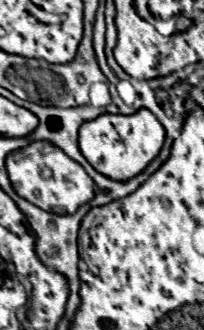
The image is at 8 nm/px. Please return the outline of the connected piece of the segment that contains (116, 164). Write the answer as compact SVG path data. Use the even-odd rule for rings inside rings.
M136 111L134 115L110 115L104 113L94 121L88 121L80 127L80 151L88 159L88 163L102 175L116 179L116 181L128 181L136 177L156 155L160 153L164 145L164 127L160 127L160 121L152 111Z

